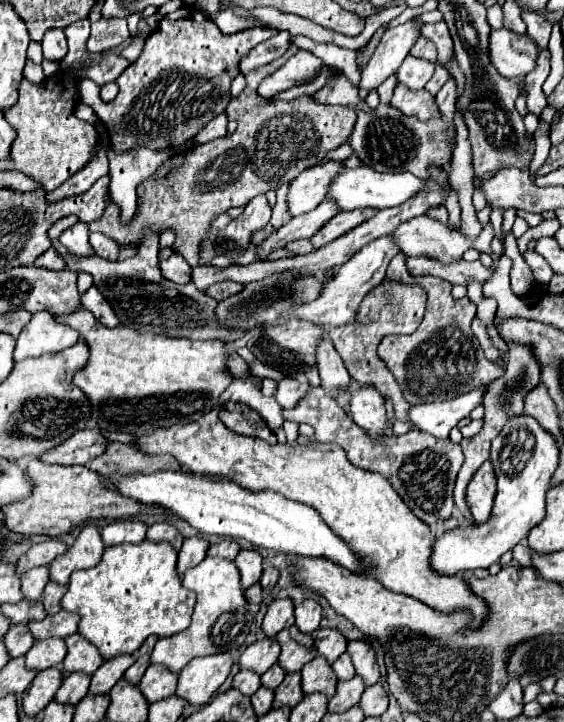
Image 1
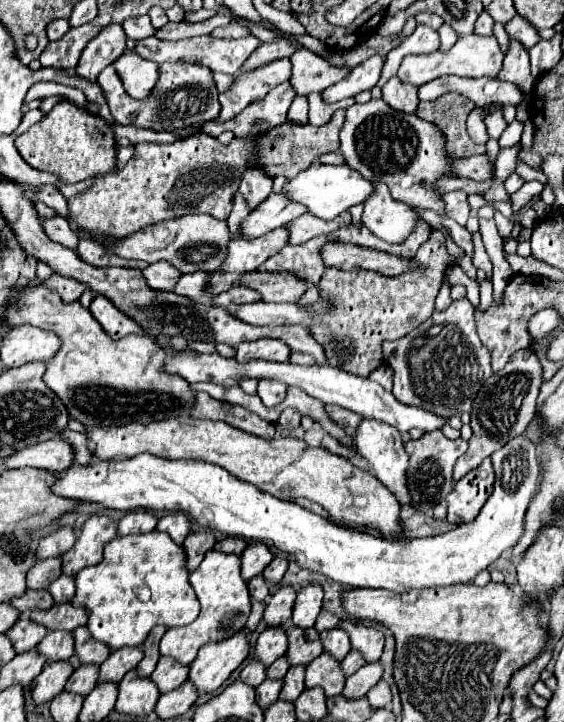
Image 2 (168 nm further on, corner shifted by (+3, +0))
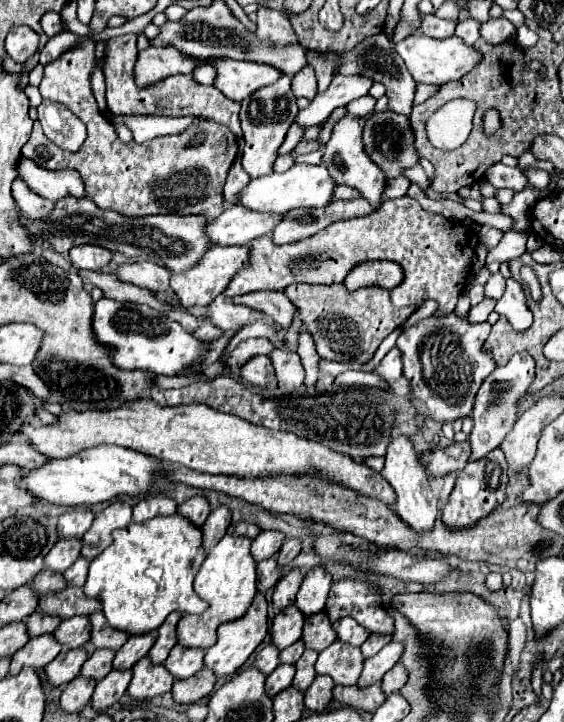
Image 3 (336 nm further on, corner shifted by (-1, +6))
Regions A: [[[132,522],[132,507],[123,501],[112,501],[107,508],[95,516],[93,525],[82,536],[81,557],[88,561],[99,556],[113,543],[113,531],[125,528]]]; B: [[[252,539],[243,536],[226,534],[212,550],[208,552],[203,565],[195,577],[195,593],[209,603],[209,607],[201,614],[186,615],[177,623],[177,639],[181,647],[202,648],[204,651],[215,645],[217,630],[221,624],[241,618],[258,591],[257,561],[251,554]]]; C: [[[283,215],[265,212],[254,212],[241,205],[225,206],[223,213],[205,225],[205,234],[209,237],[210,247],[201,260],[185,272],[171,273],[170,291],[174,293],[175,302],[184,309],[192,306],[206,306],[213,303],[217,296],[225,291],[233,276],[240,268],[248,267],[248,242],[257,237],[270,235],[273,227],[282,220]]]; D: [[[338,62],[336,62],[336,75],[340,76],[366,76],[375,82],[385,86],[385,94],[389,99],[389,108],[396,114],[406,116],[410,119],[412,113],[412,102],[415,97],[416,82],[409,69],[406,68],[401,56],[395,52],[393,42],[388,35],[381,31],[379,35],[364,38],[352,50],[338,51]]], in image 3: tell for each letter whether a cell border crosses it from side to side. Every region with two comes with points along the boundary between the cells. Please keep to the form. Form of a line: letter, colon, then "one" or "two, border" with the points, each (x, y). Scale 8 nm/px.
A: one
B: one
C: two, border (210, 245), (229, 245), (247, 245)
D: one

